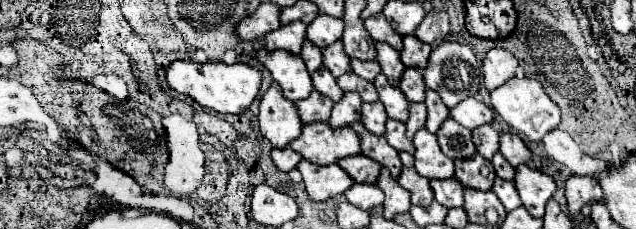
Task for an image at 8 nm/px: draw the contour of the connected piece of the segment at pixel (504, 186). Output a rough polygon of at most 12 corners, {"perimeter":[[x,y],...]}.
{"perimeter":[[496,177],[492,191],[506,211],[522,205],[512,181]]}

